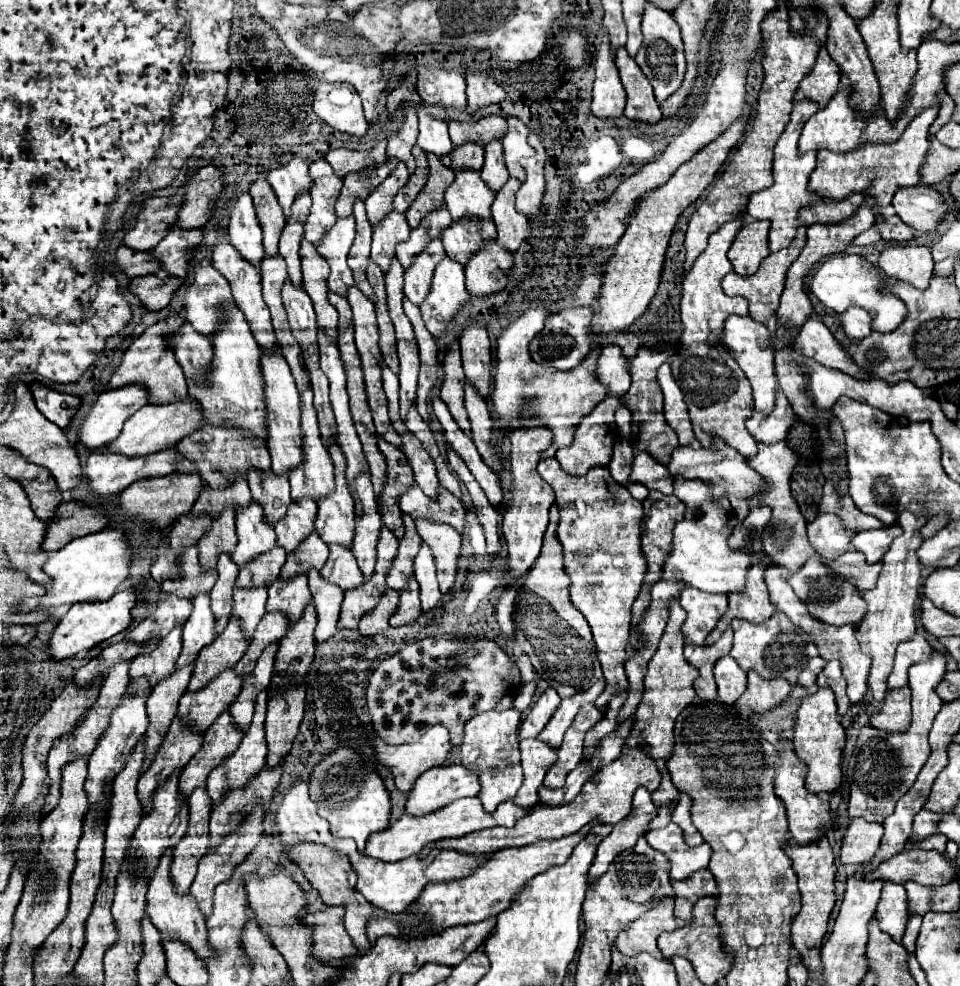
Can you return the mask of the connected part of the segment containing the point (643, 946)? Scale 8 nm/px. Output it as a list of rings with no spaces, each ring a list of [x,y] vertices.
[[[663,896],[645,914],[631,920],[629,926],[621,930],[615,942],[625,956],[649,952],[655,958],[663,958],[657,948],[657,936],[665,930],[671,932],[675,928],[677,928],[677,922],[673,916],[673,896]]]

